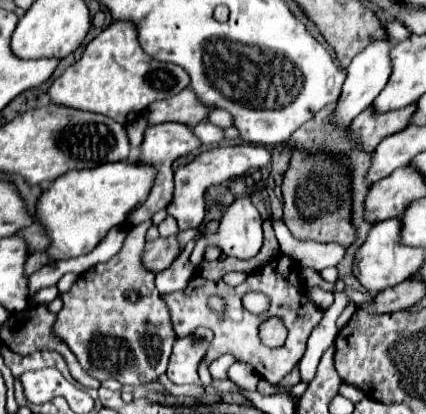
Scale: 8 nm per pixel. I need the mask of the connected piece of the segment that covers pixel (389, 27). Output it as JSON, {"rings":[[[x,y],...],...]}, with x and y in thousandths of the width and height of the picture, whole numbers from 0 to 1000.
{"rings":[[[906,51],[901,56],[901,80],[925,99],[944,99],[944,94],[953,94],[962,85],[958,70],[948,60],[939,60],[934,51]]]}

